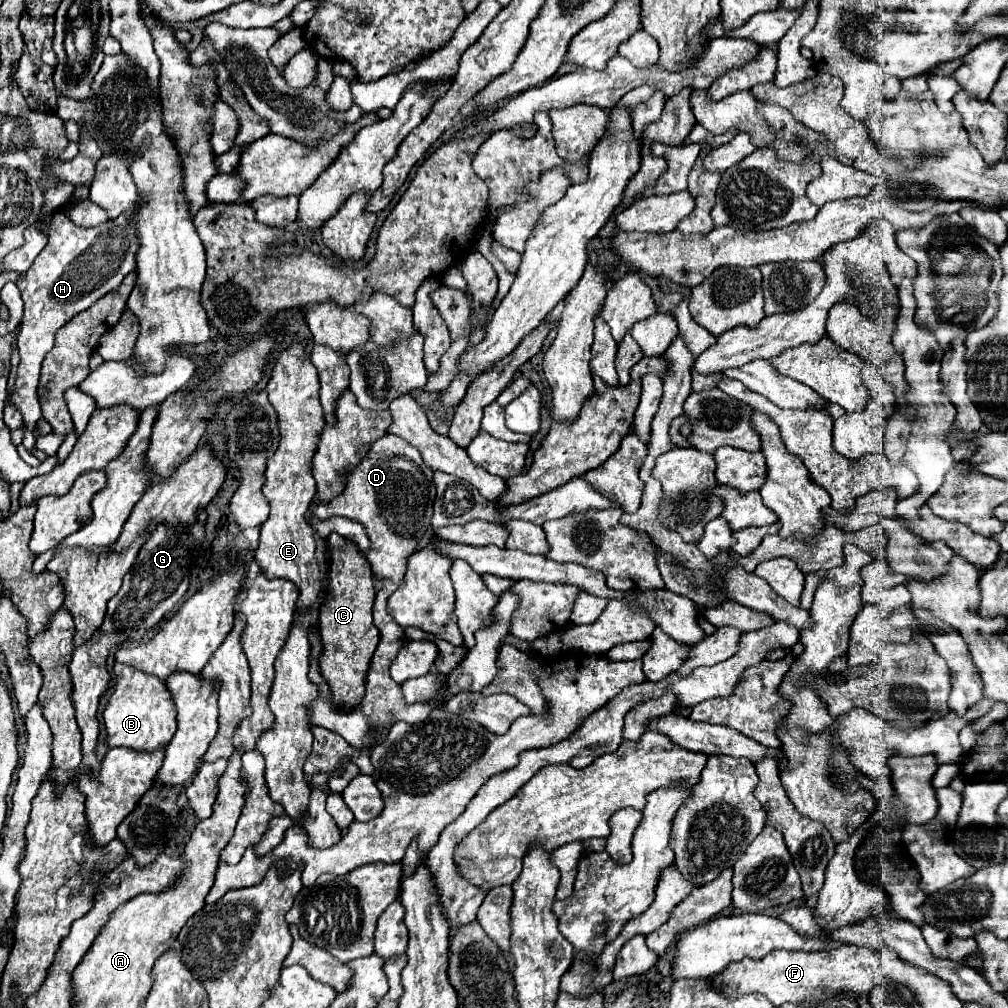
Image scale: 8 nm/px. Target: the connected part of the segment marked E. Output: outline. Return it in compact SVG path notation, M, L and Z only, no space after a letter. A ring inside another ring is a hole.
M292 344L278 354L266 392L278 414L282 438L276 452L268 460L264 496L270 502L270 516L262 524L260 544L254 552L254 558L268 578L286 578L300 588L298 606L314 604L324 580L322 566L316 560L318 540L314 530L306 524L306 510L316 494L316 480L312 472L314 438L318 438L318 430L322 430L324 422L318 390L318 372L300 344Z

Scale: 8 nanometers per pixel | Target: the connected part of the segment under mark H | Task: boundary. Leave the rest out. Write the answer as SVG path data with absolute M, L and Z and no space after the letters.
M54 212L48 238L48 246L34 260L30 270L16 280L16 286L20 288L24 298L24 316L18 330L20 362L16 370L16 382L10 390L6 404L12 404L16 410L20 410L28 426L28 432L24 432L24 446L30 452L36 444L32 430L42 418L41 405L36 394L40 366L46 354L54 348L54 334L76 314L90 308L108 292L116 290L126 278L126 274L134 270L138 252L136 220L132 218L128 222L126 216L104 222L98 228L80 228L64 212Z

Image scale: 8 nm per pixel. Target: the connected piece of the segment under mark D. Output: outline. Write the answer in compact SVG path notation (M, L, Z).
M388 434L374 442L366 458L346 474L346 490L334 502L318 502L314 514L320 520L344 516L360 522L366 530L366 536L370 538L370 552L366 552L366 558L372 566L374 578L392 580L396 586L400 586L408 558L418 550L420 540L430 530L432 502L432 470L424 464L416 448L406 444L402 438Z

